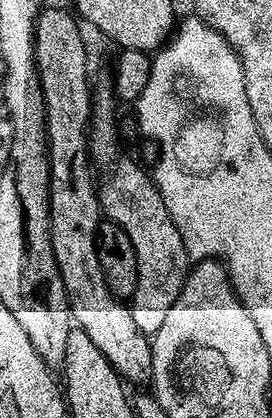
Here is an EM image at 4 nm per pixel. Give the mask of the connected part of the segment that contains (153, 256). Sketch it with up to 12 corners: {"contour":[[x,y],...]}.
{"contour":[[91,91],[102,216],[134,245],[129,312],[163,326],[191,260],[152,174],[121,159],[115,96]]}

